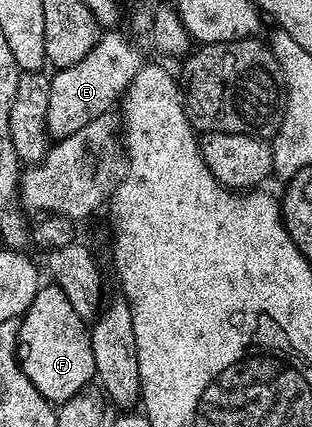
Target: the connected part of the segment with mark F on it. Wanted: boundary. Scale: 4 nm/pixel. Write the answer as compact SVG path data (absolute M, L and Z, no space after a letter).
M55 283L41 284L34 295L34 303L30 303L23 317L19 318L16 359L26 379L30 379L40 394L53 403L68 401L78 395L78 391L93 384L96 368L89 326Z

